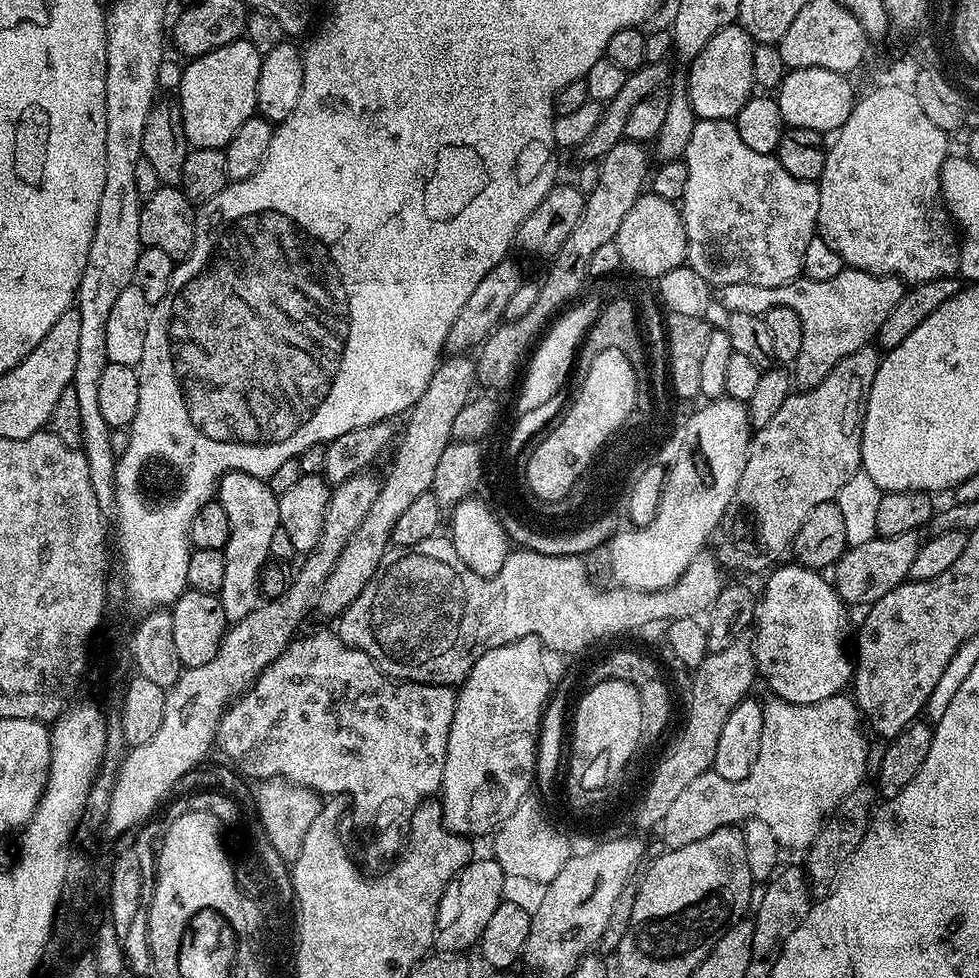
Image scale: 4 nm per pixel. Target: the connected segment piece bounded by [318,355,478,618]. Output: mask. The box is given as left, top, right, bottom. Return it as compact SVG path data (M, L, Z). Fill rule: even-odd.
M467 355L448 356L441 359L422 394L422 398L418 398L418 402L407 413L408 425L404 428L404 437L401 438L400 445L398 445L399 440L395 445L395 448L397 447L396 457L393 458L388 473L383 473L378 498L374 498L374 506L370 506L370 510L366 510L366 518L362 518L362 526L358 526L358 530L354 530L350 542L346 542L346 550L342 550L334 570L330 570L330 578L326 578L326 582L320 587L318 612L320 608L322 615L332 616L332 618L339 617L340 613L347 610L354 602L354 598L358 598L358 594L362 594L362 590L366 590L370 578L374 578L382 558L388 553L392 544L394 522L398 522L398 517L410 507L410 502L414 502L414 498L418 498L418 494L431 489L434 482L434 469L438 467L438 462L442 458L442 450L446 450L446 446L453 443L454 418L462 411L462 406L468 404L474 392L472 383L475 385L478 380L476 365L471 359L468 359Z

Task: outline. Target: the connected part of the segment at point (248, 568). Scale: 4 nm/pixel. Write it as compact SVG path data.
M225 472L218 481L218 499L222 510L226 510L226 518L230 518L230 538L222 549L226 558L226 574L222 578L222 590L218 595L226 610L226 618L230 622L235 622L253 612L261 599L260 571L270 560L270 537L274 535L274 530L281 528L278 498L261 477L251 476L245 472Z

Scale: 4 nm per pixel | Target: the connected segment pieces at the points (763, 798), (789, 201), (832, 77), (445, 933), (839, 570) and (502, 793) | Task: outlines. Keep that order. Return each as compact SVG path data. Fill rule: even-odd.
M851 695L822 698L822 702L813 704L795 704L779 698L768 698L768 701L763 701L762 707L762 742L758 746L754 766L750 766L750 774L738 782L726 782L726 778L711 770L694 778L694 782L690 782L690 786L686 786L686 790L682 790L682 794L678 794L662 814L662 840L667 849L681 849L691 842L703 840L714 830L754 819L769 826L781 849L804 852L820 833L821 826L833 809L858 785L865 783L868 744L864 741L865 729L862 727L860 710Z
M697 119L694 126L694 134L690 134L690 146L686 146L683 154L683 162L688 171L686 178L686 194L682 201L682 215L686 226L686 238L688 239L687 267L692 268L706 278L706 282L713 286L719 286L730 282L750 282L757 286L782 286L792 280L801 279L804 267L802 257L806 254L806 246L810 246L813 236L817 235L816 219L818 218L818 198L820 197L819 183L811 180L799 180L794 174L786 174L786 170L780 165L775 155L767 156L749 150L742 138L738 135L735 123L732 120L701 120Z
M793 68L785 75L784 81L780 83L774 99L782 110L782 118L785 125L790 128L805 128L814 130L821 134L835 134L840 131L840 127L850 118L858 99L858 92L852 89L852 84L847 75L843 72L826 70L825 68Z
M473 858L446 886L436 915L435 947L444 954L464 954L467 948L475 949L480 943L482 930L490 922L494 910L505 899L506 875L494 858ZM440 947L440 948L439 948Z
M920 532L898 534L862 542L862 546L851 546L843 552L834 565L836 580L834 587L845 605L864 604L871 606L875 600L890 594L899 584L909 579L908 571L914 566L914 558L922 543Z
M536 636L518 638L514 642L498 646L494 650L486 650L486 654L482 654L482 658L478 658L474 662L474 666L470 670L470 674L464 679L463 684L459 685L456 692L456 705L454 706L454 722L450 722L450 734L448 735L448 745L446 746L444 777L440 783L438 793L439 799L444 799L443 827L447 831L469 838L477 838L476 836L482 835L483 832L495 833L500 825L504 824L514 814L519 804L524 802L529 795L527 794L528 787L533 787L536 774L537 740L540 739L541 715L550 699L548 668L544 665L544 655L546 655L546 649Z

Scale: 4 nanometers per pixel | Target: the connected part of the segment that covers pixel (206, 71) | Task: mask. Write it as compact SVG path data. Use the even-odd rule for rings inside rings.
M241 38L185 63L188 65L180 76L178 103L184 133L192 148L227 148L242 122L257 115L256 91L261 59L261 52L247 38Z

